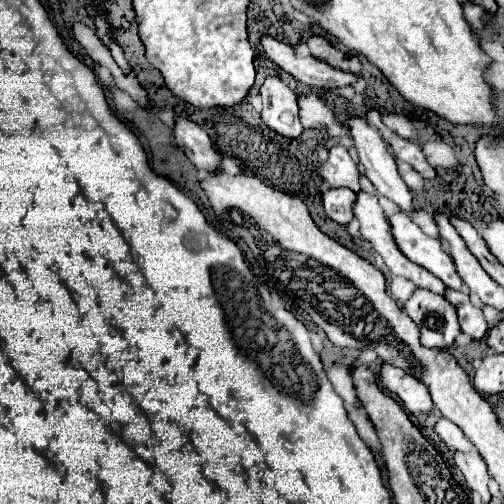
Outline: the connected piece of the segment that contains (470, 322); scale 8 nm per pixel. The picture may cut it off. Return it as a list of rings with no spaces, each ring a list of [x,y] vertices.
[[[447,288],[445,298],[447,298],[447,300],[455,306],[455,310],[457,310],[459,324],[461,324],[461,332],[469,334],[473,340],[485,338],[485,334],[487,334],[487,330],[489,330],[487,320],[485,320],[485,316],[483,316],[481,308],[473,306],[469,294]]]

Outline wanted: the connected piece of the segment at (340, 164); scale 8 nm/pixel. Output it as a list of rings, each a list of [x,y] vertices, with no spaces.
[[[331,146],[329,160],[319,164],[317,172],[323,180],[329,182],[329,186],[345,186],[353,192],[359,192],[359,168],[345,146]]]

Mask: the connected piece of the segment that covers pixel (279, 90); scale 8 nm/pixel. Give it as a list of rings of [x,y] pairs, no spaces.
[[[267,78],[261,86],[261,98],[261,120],[265,126],[283,138],[297,140],[303,132],[299,124],[297,94],[289,90],[279,78]]]

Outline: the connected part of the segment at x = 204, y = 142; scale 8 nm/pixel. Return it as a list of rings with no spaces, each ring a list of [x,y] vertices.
[[[177,116],[175,126],[173,126],[173,138],[175,144],[187,154],[187,158],[205,172],[213,172],[219,168],[221,156],[213,148],[211,138],[203,128],[199,128],[195,122]]]

